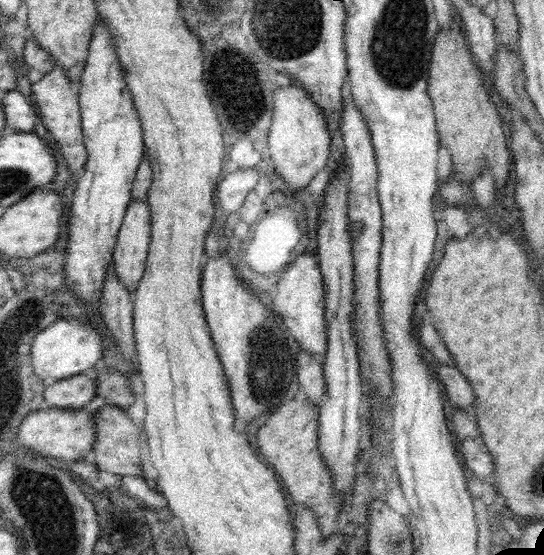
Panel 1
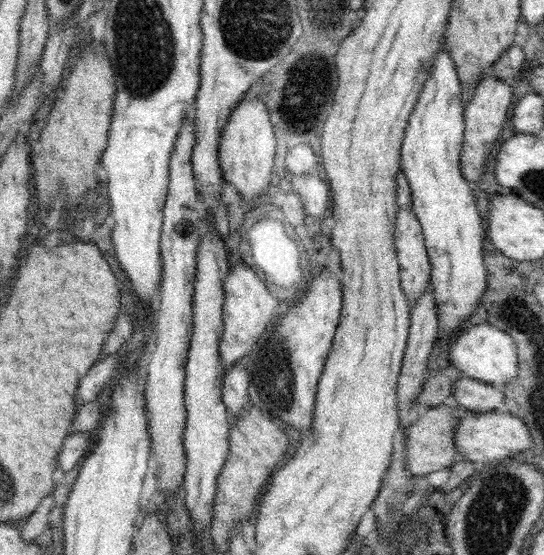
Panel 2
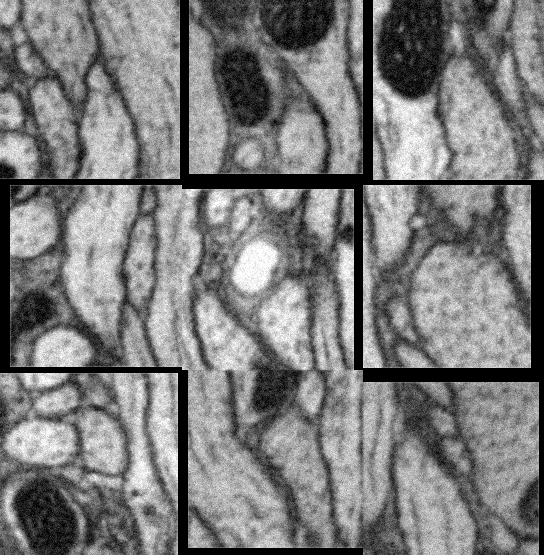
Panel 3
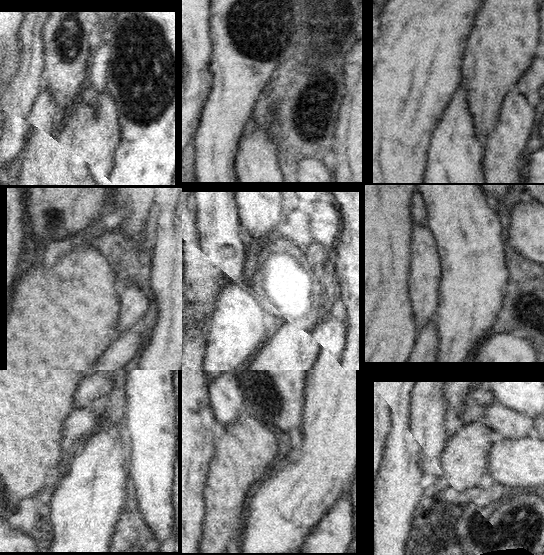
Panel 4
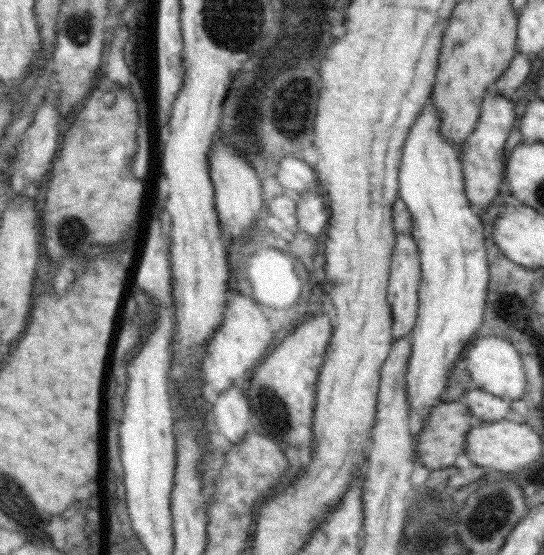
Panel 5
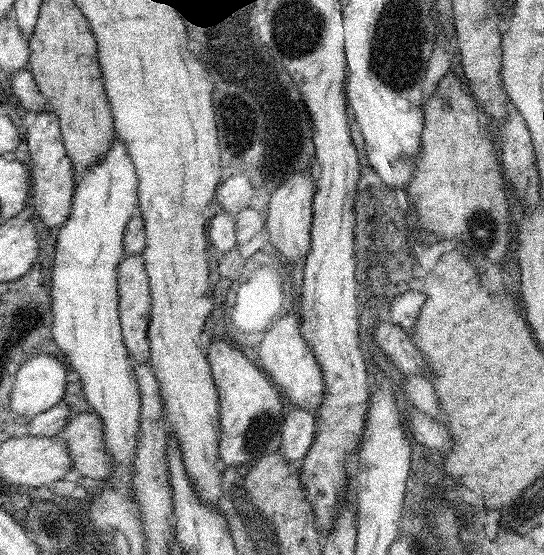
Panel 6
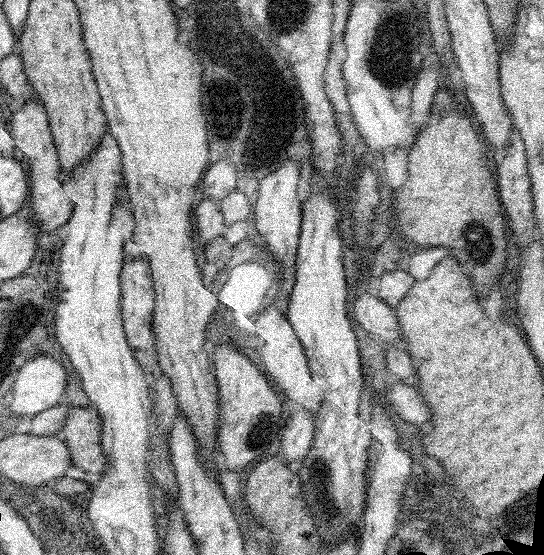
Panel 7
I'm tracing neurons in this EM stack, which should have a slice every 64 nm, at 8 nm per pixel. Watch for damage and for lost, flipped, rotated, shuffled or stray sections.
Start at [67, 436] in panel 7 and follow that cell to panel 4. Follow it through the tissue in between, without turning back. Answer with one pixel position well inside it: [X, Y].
[465, 460]

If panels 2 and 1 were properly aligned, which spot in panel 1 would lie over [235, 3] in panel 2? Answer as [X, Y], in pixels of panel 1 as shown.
[308, 3]

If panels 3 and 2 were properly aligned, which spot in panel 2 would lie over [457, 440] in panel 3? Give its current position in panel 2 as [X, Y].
[81, 428]

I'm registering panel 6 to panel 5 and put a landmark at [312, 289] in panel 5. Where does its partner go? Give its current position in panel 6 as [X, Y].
[225, 301]

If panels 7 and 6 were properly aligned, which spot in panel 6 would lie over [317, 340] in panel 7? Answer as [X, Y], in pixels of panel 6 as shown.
[328, 358]

